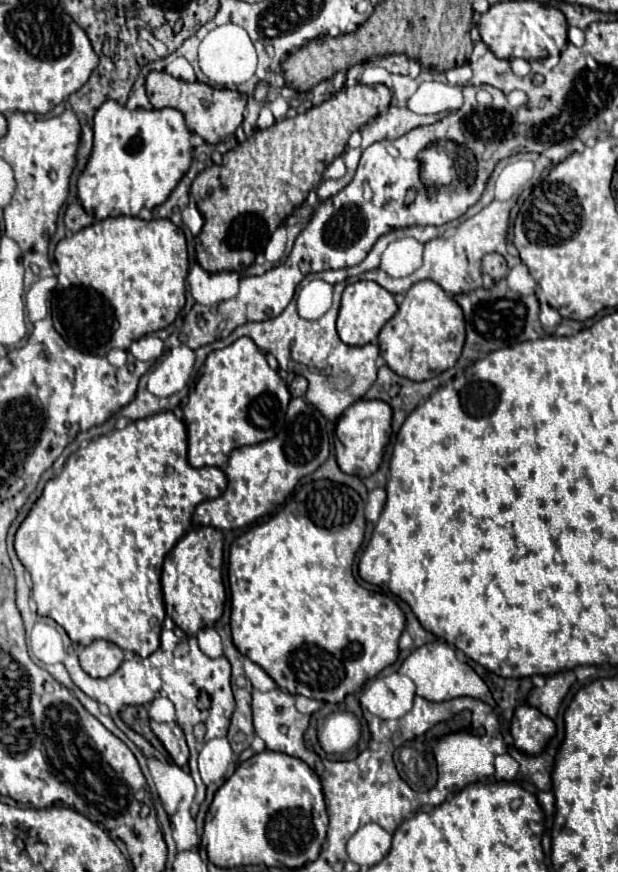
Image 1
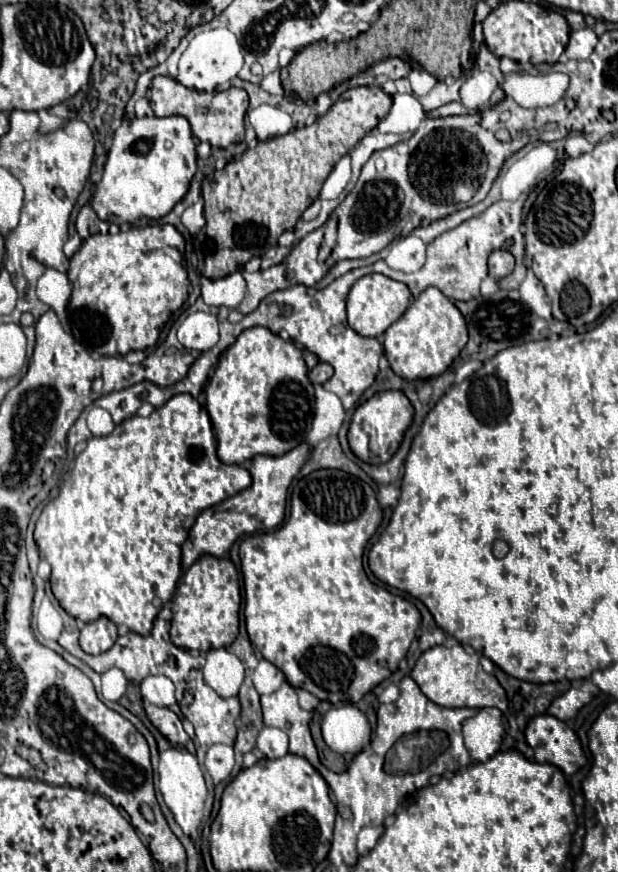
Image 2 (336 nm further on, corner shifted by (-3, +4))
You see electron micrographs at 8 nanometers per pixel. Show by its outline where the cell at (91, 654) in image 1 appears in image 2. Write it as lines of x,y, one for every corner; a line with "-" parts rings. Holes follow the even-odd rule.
99,617
91,623
85,623
85,627
81,629
81,637
79,637
79,645
85,653
89,655
99,655
107,649
113,647
117,639
117,627
113,621
109,621
107,617

